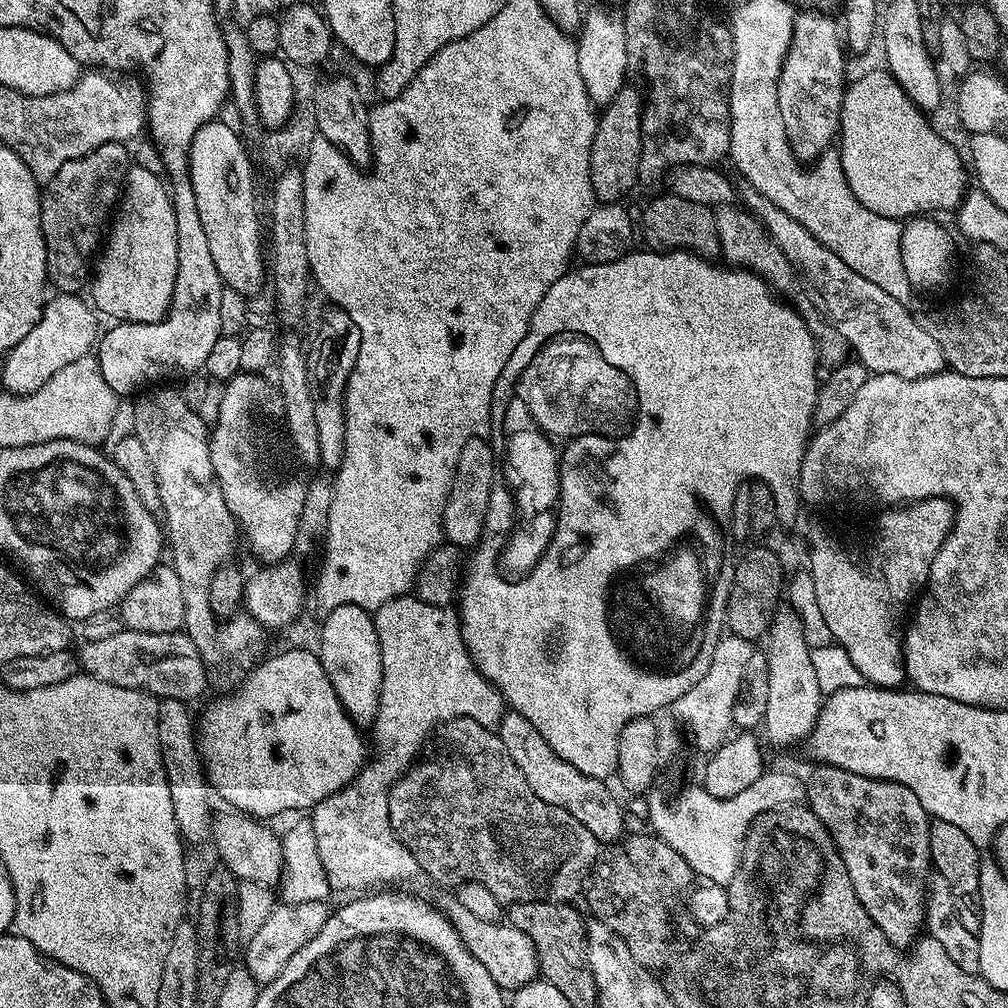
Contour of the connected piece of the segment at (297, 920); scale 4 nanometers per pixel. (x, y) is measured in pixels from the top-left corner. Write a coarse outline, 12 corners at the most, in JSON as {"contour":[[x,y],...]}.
{"contour":[[325,901],[275,905],[245,945],[250,977],[273,981],[321,932]]}

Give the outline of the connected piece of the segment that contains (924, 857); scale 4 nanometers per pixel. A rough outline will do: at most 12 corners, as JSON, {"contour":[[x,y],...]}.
{"contour":[[820,764],[806,804],[897,950],[925,927],[914,790]]}

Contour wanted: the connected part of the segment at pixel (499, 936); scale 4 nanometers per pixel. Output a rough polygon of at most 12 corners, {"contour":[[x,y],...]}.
{"contour":[[454,898],[442,911],[505,993],[537,979],[534,942],[477,918]]}

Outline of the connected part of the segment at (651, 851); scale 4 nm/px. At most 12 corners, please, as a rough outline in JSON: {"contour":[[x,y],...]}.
{"contour":[[628,834],[582,896],[643,968],[669,963],[694,873],[655,834]]}

